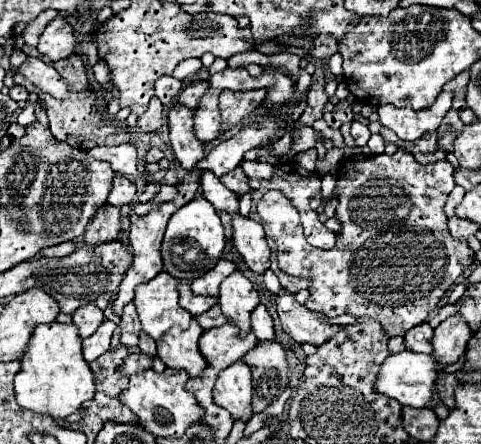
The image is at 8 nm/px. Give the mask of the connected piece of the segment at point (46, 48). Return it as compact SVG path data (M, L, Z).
M55 18L43 30L37 50L51 62L63 60L75 52L75 30L63 18Z

